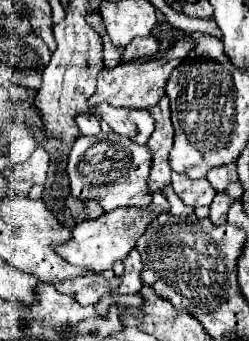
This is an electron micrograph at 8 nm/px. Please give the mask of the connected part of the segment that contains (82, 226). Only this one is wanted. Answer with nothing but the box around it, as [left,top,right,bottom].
[54,192,168,274]

